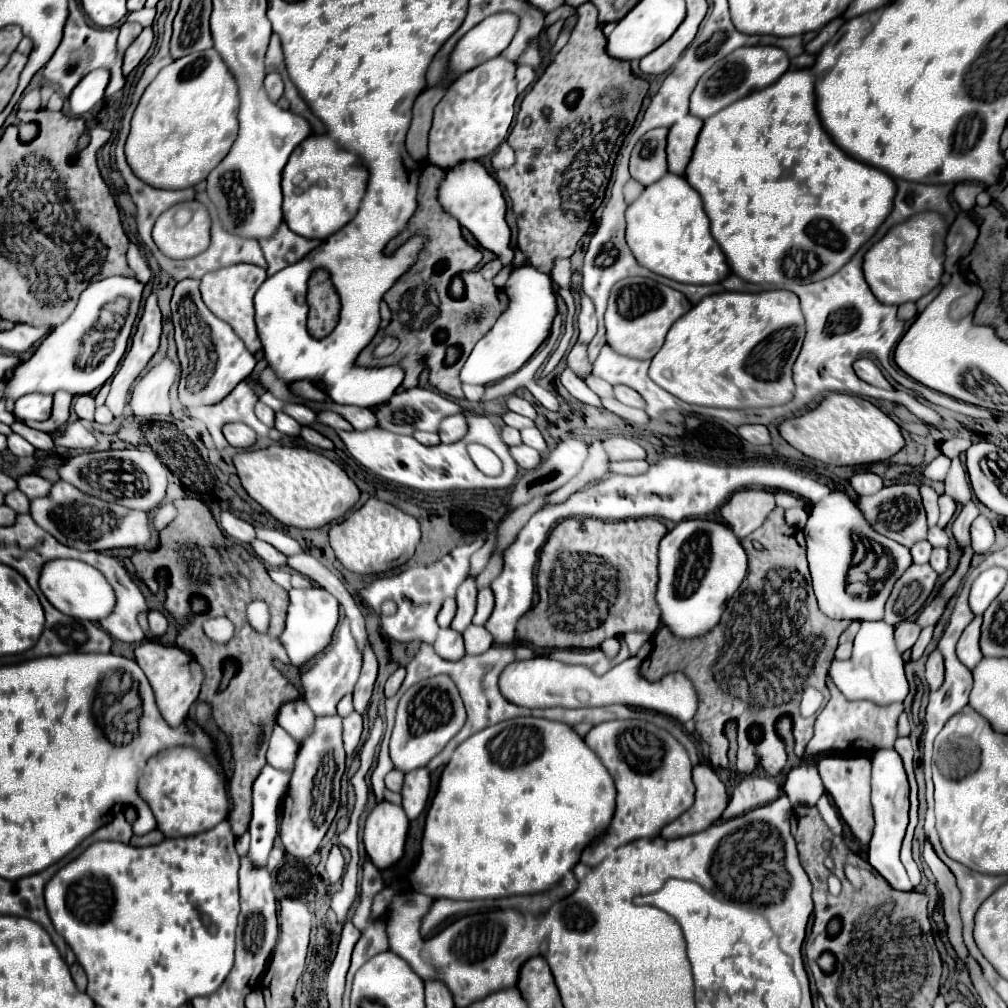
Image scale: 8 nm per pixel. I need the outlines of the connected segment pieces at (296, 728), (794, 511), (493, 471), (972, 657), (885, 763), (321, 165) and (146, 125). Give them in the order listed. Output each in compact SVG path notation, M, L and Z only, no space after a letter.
M303 697L285 703L277 713L277 723L297 741L297 745L301 745L301 741L313 733L313 721L315 715L309 705L305 705Z
M791 508L785 511L785 520L789 526L802 530L808 520L808 513L803 508Z
M469 445L469 455L473 459L473 463L485 473L485 475L499 475L501 473L501 459L491 451L485 449L483 445Z
M975 617L971 621L971 625L963 631L963 635L961 635L959 643L957 643L957 657L969 669L973 669L983 659L983 653L981 653L981 647L979 647L981 623L983 623L983 617Z
M879 749L871 757L873 775L871 775L871 805L875 813L875 829L867 851L867 861L881 873L893 889L913 891L913 885L905 873L903 863L899 861L899 849L907 827L907 811L909 811L909 785L903 761L895 749Z
M311 135L291 153L283 169L283 215L289 229L307 239L327 239L359 211L367 169L359 157L341 149L329 135Z
M215 49L191 53L173 61L171 65L163 67L161 73L149 83L133 113L131 131L125 143L129 167L133 173L137 173L137 177L141 177L141 181L157 189L187 189L199 181L205 181L211 169L215 169L227 155L237 137L237 109L237 83Z

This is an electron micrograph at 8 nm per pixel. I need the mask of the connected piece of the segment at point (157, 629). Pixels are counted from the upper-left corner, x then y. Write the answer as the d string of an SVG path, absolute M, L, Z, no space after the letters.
M149 611L149 631L155 635L155 637L161 637L165 631L167 631L167 619L161 611Z

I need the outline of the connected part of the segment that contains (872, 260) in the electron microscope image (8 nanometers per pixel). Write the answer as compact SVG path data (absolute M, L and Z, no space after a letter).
M921 213L901 225L895 225L867 251L863 261L863 273L873 295L885 305L901 305L917 301L935 289L943 275L945 235L945 221L939 213Z

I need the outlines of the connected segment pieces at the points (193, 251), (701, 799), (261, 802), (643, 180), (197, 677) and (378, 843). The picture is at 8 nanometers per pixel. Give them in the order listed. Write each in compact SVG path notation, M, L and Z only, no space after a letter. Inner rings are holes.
M181 203L171 209L167 209L153 227L153 241L171 259L189 259L199 253L203 253L209 247L209 227L211 219L207 209L197 203ZM179 207L191 207L193 215L191 221L183 227L177 227L173 221L173 215Z
M709 765L693 767L693 783L697 787L695 803L675 821L661 829L661 837L677 839L689 833L699 833L721 819L721 813L727 807L727 789Z
M265 765L253 783L253 817L249 825L251 847L247 857L257 867L267 865L277 835L277 809L289 789L291 773Z
M665 127L647 131L637 141L637 145L631 153L629 173L633 179L637 179L645 187L653 185L667 173L667 153L665 153L667 133L669 133L669 129L665 129Z
M141 641L141 645L135 649L135 659L137 659L137 665L143 669L143 673L147 675L147 679L155 691L157 707L159 707L163 719L171 727L177 727L187 717L189 707L193 705L193 701L197 699L197 695L201 691L201 683L205 677L203 667L185 649L165 647L165 645L153 643L153 641Z
M381 801L365 819L363 843L377 869L393 867L405 851L409 819L401 805Z

